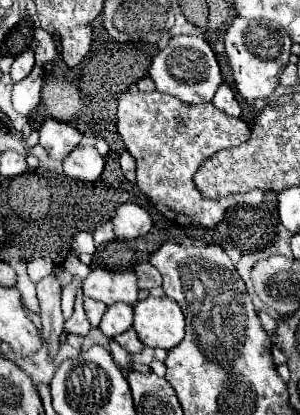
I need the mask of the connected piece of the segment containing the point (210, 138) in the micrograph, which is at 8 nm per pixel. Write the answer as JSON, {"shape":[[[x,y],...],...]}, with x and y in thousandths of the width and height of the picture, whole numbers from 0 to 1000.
{"shape":[[[527,217],[407,227],[400,241],[393,241],[387,284],[393,284],[387,304],[393,304],[393,318],[400,318],[407,337],[413,337],[413,347],[420,347],[420,361],[453,386],[453,448],[460,448],[460,458],[480,463],[517,501],[527,501],[573,537],[710,549],[747,525],[747,516],[753,516],[753,506],[767,496],[827,492],[827,496],[867,496],[867,506],[873,506],[880,463],[867,455],[843,455],[820,465],[770,467],[730,482],[703,482],[680,477],[660,463],[653,443],[647,443],[647,419],[660,414],[660,405],[693,381],[707,381],[733,361],[760,361],[760,357],[800,352],[807,342],[820,342],[833,333],[833,308],[827,308],[827,299],[813,289],[753,280],[713,251],[640,251],[640,255],[627,255],[627,251],[600,246],[593,236],[580,236],[567,227],[540,227]]]}

